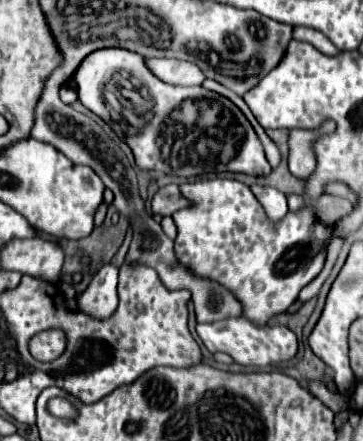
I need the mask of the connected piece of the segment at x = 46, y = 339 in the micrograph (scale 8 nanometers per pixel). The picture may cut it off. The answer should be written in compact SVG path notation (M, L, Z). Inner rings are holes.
M48 329L30 339L30 353L38 361L53 361L64 352L66 343L62 329Z

